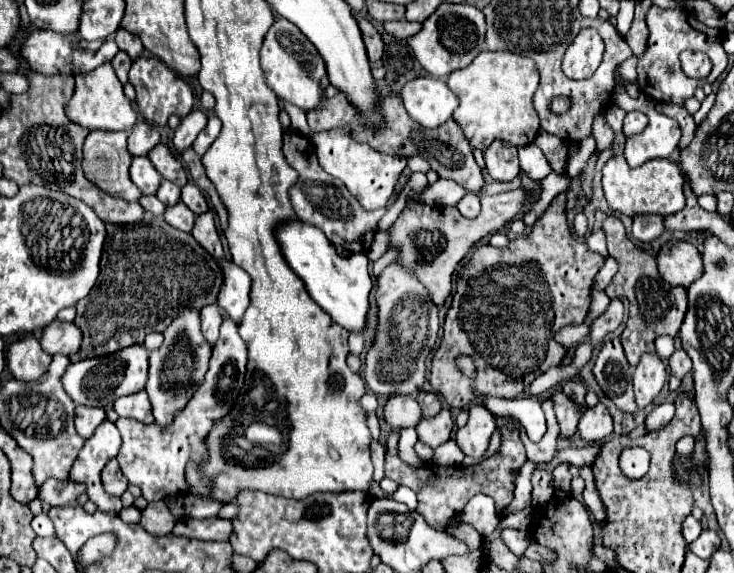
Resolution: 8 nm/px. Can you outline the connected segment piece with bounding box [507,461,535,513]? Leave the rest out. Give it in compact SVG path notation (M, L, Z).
M527 461L521 467L519 477L515 481L515 497L507 507L511 513L519 511L525 505L531 505L531 473L533 473L533 469L535 469L535 463L531 463L531 461Z

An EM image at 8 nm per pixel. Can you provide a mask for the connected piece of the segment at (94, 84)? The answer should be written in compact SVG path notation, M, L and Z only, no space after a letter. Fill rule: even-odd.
M109 63L75 77L75 93L65 103L65 113L71 121L79 123L81 127L87 127L91 131L103 129L103 131L127 131L135 125L137 113L131 107L131 101L123 95L123 85L115 77L115 71Z

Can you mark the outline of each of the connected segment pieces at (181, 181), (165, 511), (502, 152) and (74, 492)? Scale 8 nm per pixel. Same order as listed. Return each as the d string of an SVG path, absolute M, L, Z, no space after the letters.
M159 143L157 149L153 149L153 153L149 153L147 157L155 165L155 169L161 173L161 177L173 181L179 187L183 187L187 183L187 173L185 173L183 163L171 153L171 149L167 145Z
M157 501L157 503L149 503L143 509L139 523L147 529L147 533L167 535L175 525L175 517L169 513L169 507L165 505L165 501Z
M493 141L489 149L483 151L487 173L495 181L511 181L521 169L519 169L519 157L517 147L505 145L503 141Z
M49 479L39 489L39 499L49 507L63 507L65 503L75 503L77 495L85 491L85 485L73 481L55 481Z

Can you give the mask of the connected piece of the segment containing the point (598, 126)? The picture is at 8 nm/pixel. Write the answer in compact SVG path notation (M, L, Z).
M599 113L597 117L595 117L595 121L593 121L593 135L595 135L595 139L597 139L597 149L607 149L611 143L613 143L613 131L611 131L611 127L607 125L607 119L605 119L605 115L603 113Z

